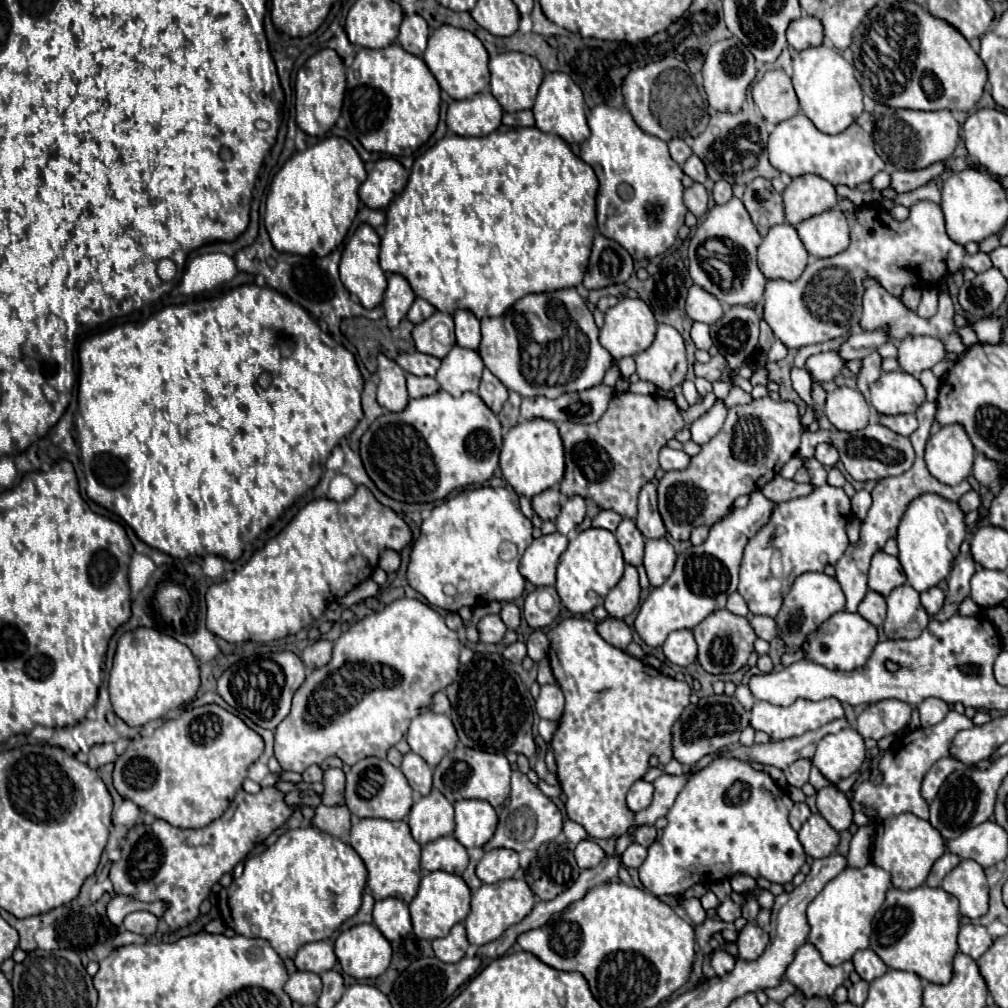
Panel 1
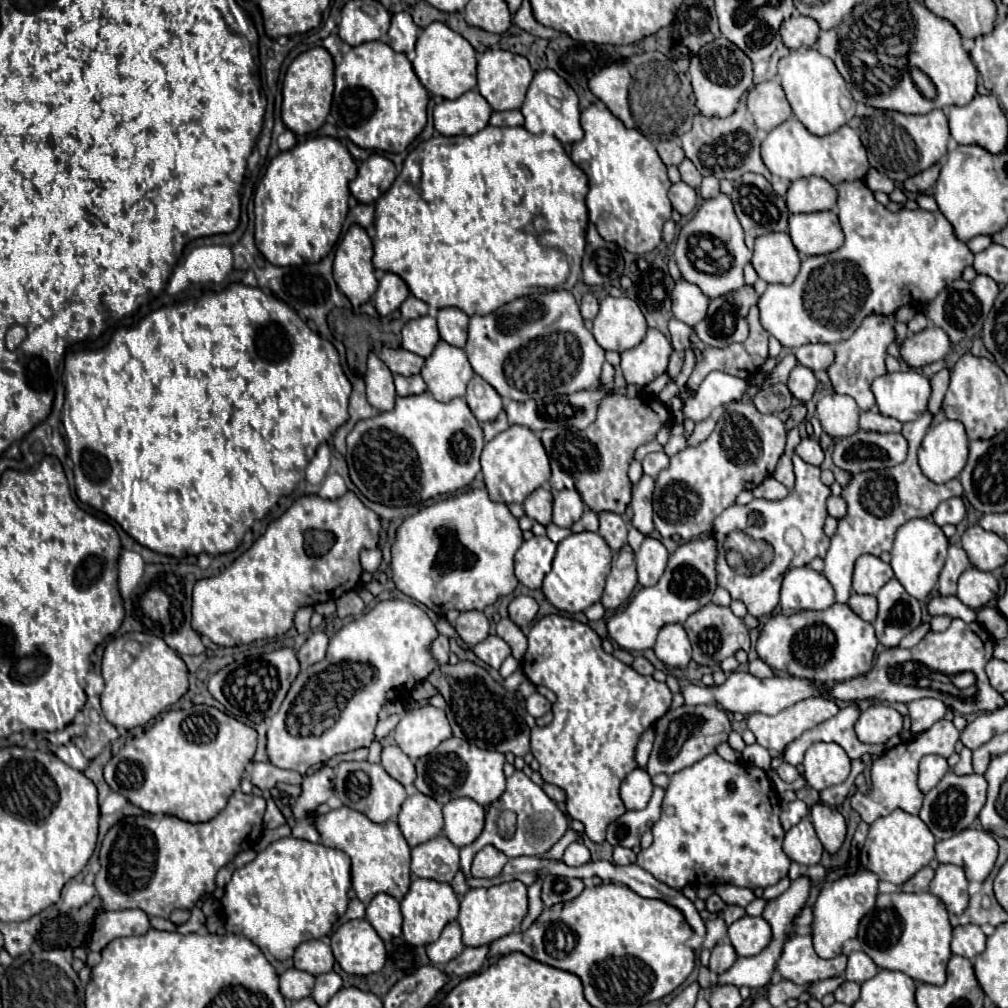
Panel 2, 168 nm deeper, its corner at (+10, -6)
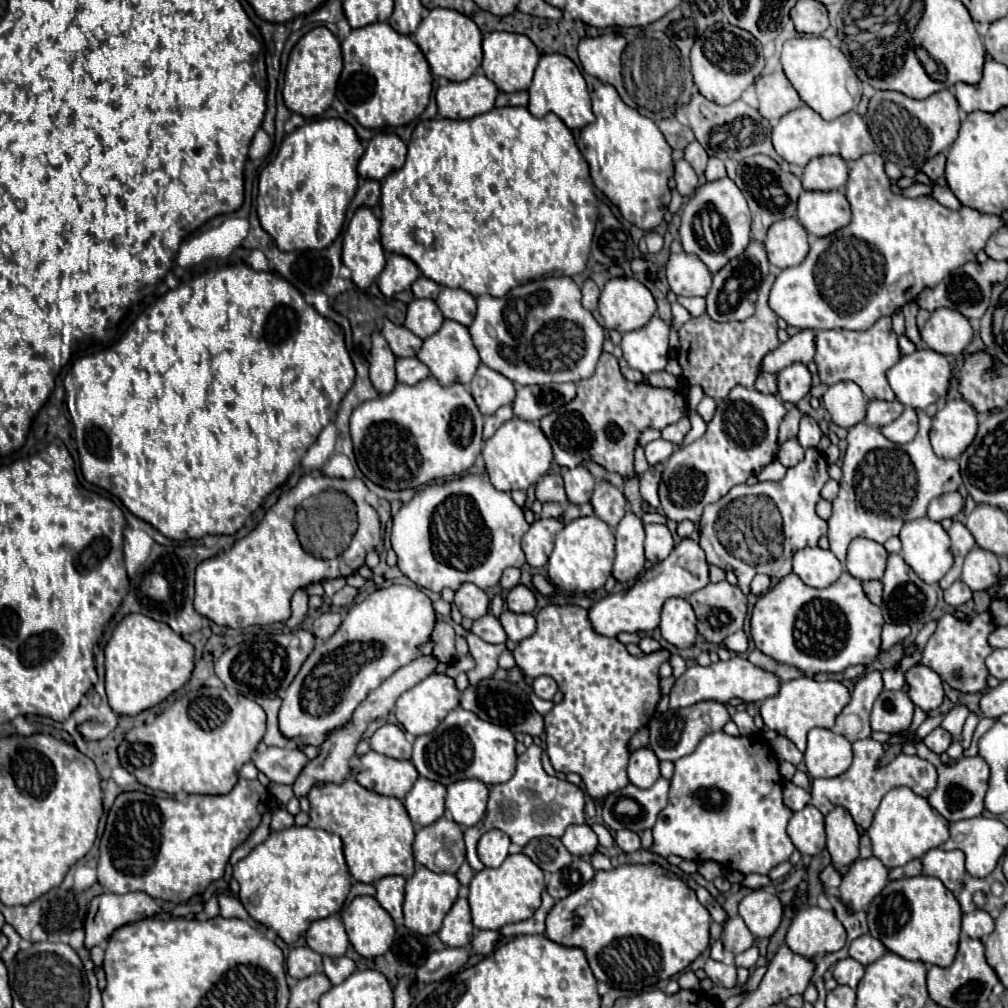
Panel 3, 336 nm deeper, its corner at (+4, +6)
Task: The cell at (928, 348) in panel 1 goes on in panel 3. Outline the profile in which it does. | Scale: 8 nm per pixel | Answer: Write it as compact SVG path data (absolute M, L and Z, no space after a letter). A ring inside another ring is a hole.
M940 307L930 315L920 335L930 349L942 355L960 355L972 341L974 331L960 311Z

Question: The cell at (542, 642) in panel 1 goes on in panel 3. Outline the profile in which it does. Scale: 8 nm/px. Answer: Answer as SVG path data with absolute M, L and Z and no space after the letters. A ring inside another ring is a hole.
M508 609L502 611L500 623L502 623L508 639L512 639L514 643L526 639L528 635L532 635L536 631L534 615L518 615L518 613L512 613Z

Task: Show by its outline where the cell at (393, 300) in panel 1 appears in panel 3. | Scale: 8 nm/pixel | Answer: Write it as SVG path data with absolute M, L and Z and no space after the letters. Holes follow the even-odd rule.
M390 253L386 267L378 277L378 287L386 297L394 297L396 293L410 289L410 285L420 277L420 269L416 263L404 255Z

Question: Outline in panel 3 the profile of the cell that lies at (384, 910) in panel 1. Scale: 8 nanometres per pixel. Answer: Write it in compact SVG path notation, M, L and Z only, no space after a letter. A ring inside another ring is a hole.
M400 875L382 877L382 879L376 883L376 899L378 899L380 905L392 915L394 923L400 923L400 919L402 919L404 883L406 883L406 879L400 877Z

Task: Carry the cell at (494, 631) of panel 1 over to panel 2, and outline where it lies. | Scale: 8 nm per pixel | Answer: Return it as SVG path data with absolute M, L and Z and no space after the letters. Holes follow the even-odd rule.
M464 611L456 619L456 631L468 645L482 643L482 639L486 639L488 635L488 629L490 629L490 623L486 615L480 611Z

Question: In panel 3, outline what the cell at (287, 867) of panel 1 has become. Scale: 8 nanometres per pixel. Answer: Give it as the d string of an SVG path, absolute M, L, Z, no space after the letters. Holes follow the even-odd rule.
M292 825L284 831L274 831L270 837L254 847L250 855L234 865L234 879L240 885L240 901L250 917L268 929L274 929L286 943L294 943L316 919L324 919L338 913L350 891L350 873L342 853L342 841L338 835L324 829Z

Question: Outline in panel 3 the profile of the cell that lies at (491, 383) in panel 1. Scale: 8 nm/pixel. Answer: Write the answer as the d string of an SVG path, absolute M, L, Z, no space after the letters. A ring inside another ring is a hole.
M486 365L478 367L470 383L470 393L482 415L492 415L496 409L512 405L512 399L516 395L514 383Z

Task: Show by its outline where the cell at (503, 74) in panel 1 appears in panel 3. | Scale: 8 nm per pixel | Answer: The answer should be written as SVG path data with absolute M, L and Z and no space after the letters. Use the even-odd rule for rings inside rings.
M494 31L492 35L488 35L488 39L484 37L482 51L484 51L482 71L484 71L484 75L488 75L490 81L496 83L496 87L500 91L514 93L514 91L522 91L522 89L530 87L540 53L538 53L536 45L526 35L508 33L508 31Z

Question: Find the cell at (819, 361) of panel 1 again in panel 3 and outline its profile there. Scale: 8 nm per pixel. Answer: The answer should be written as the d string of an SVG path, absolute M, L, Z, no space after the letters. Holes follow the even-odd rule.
M794 363L794 365L782 369L776 375L776 383L778 383L778 395L780 395L780 399L796 405L804 395L808 395L812 377L810 377L806 365Z

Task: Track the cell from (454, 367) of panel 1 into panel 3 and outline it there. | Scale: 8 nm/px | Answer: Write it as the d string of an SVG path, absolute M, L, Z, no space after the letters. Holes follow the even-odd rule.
M446 319L434 335L424 339L422 349L418 351L416 357L430 369L430 373L438 379L440 385L452 385L452 383L466 385L466 383L470 383L470 379L474 377L474 373L480 365L480 357L472 343L470 331L462 323L456 323L450 319Z

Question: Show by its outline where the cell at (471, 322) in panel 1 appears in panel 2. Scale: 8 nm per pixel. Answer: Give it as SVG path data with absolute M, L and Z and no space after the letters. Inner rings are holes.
M446 307L438 311L438 329L442 341L464 347L466 345L466 331L468 331L468 315L456 307Z

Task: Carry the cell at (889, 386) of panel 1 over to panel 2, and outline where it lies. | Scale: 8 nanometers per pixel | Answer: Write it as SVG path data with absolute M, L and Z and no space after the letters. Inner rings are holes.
M918 371L886 373L872 383L878 411L902 423L918 419L926 411L930 383Z

